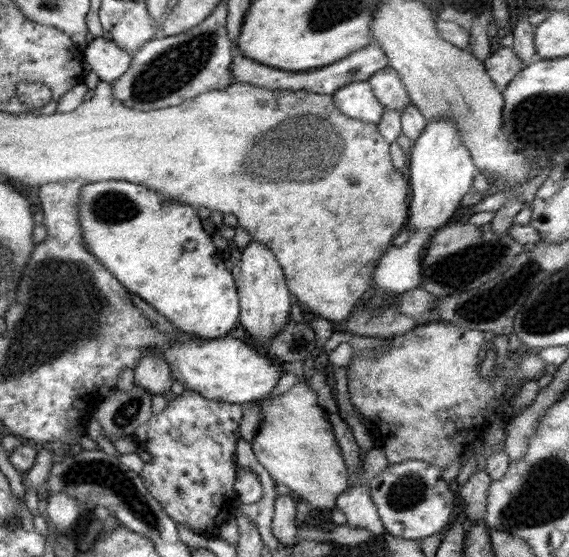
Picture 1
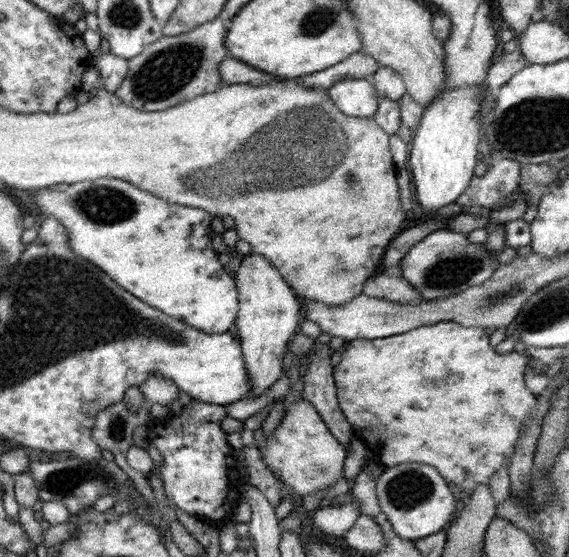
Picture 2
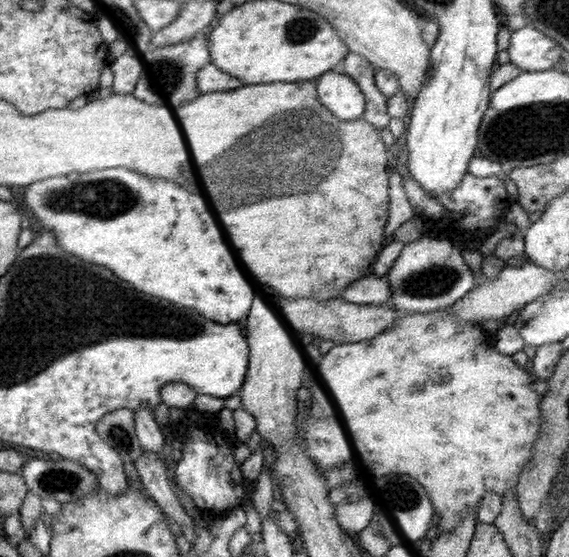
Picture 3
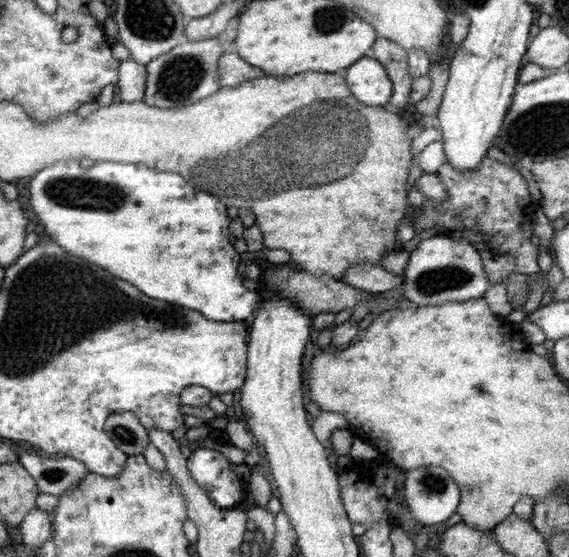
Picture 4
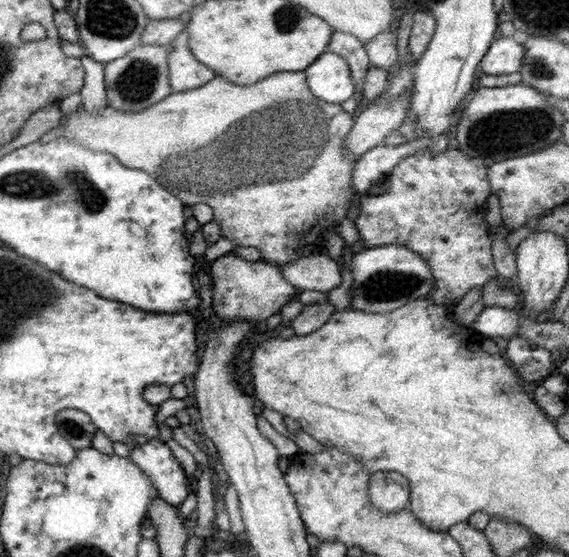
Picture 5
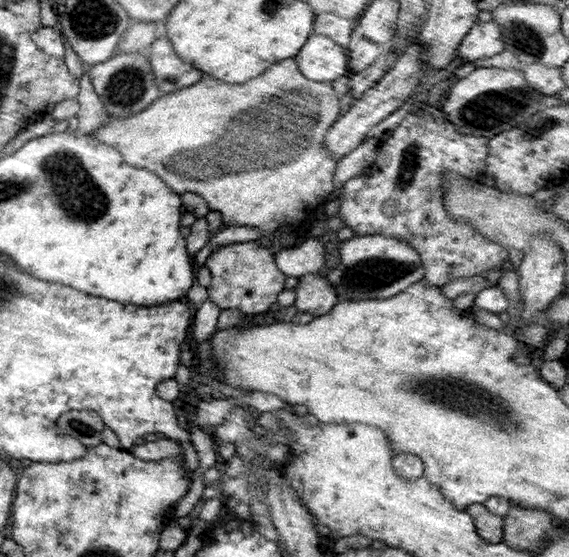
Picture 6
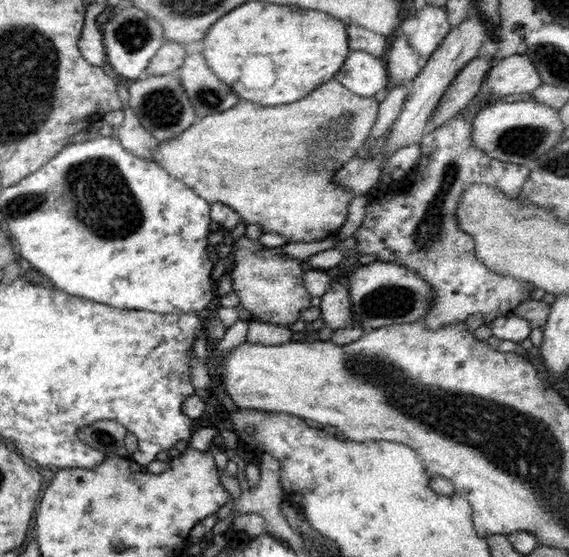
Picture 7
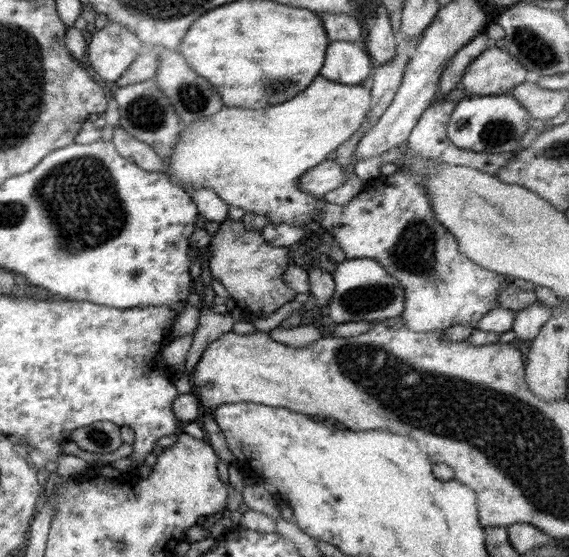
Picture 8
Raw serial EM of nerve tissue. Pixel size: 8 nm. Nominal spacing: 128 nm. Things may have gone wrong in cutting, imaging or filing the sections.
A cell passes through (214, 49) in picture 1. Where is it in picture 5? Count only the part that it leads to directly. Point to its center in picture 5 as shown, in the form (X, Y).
(141, 79)

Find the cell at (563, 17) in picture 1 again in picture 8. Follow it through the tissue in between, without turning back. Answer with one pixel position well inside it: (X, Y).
(495, 72)

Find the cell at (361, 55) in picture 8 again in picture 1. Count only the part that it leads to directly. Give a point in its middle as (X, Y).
(356, 101)

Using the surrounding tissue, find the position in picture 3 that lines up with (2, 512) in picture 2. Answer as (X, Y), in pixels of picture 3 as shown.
(7, 509)

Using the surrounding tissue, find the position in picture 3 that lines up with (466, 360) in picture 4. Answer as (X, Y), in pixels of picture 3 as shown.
(441, 367)

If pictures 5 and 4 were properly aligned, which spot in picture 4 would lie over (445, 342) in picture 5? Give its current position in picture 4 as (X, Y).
(490, 339)

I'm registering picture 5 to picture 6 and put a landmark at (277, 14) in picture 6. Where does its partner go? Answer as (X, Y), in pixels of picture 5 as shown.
(289, 25)

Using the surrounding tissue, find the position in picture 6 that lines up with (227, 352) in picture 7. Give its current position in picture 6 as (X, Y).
(199, 335)

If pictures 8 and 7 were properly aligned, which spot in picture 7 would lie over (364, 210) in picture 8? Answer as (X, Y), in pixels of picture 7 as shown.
(374, 216)

